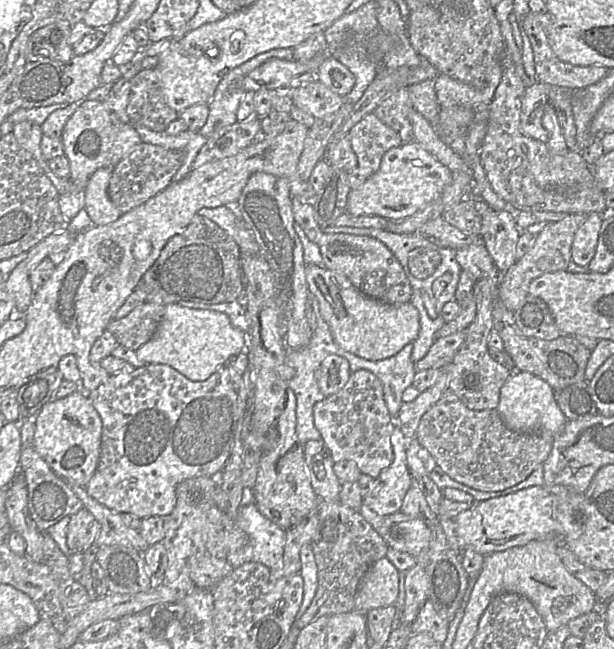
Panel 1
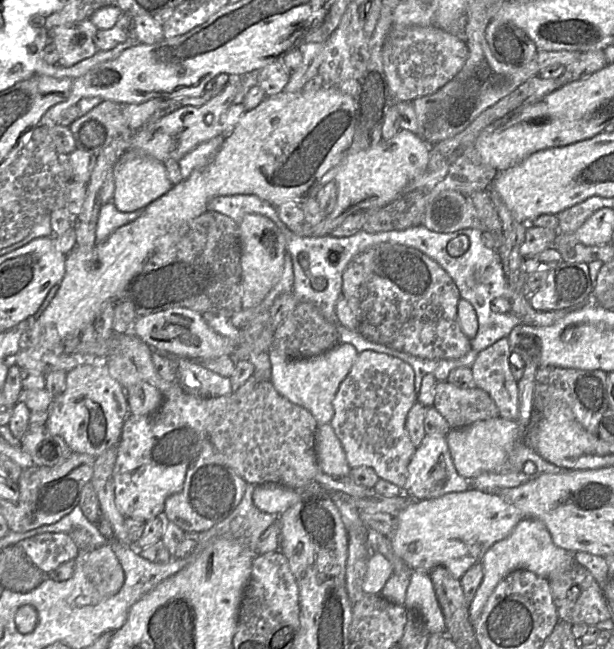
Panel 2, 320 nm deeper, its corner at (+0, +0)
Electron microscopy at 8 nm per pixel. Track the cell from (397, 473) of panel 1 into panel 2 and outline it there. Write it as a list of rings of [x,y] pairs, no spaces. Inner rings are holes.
[[[426,435],[415,449],[408,466],[408,478],[403,493],[419,500],[439,498],[449,493],[465,492],[471,488],[467,478],[458,474],[445,435]]]

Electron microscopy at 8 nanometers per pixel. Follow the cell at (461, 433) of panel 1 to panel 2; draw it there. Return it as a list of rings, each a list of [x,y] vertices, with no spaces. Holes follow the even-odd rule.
[[[447,381],[437,383],[432,407],[444,417],[450,429],[499,417],[499,410],[486,391],[479,388],[458,388]]]

